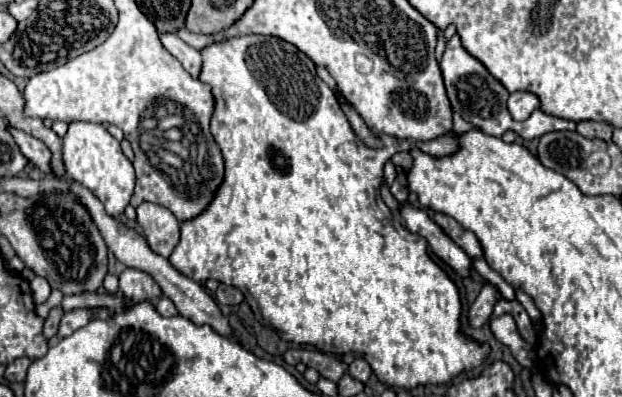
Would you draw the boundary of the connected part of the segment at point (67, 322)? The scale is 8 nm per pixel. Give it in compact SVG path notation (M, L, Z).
M77 309L71 313L65 313L59 325L59 337L63 339L65 335L71 335L73 331L81 329L83 325L87 325L91 321L91 311L89 309Z

